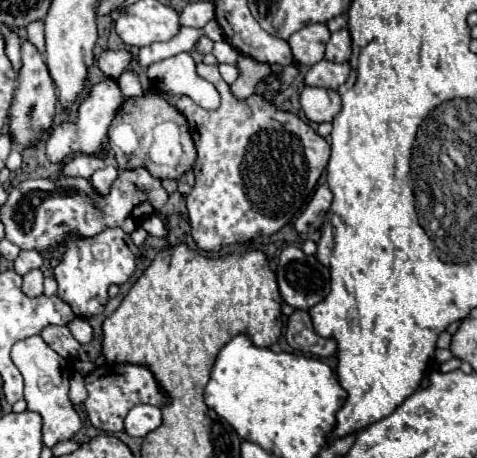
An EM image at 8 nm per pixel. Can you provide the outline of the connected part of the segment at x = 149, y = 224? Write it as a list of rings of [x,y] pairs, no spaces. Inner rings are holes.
[[[147,216],[141,220],[141,226],[151,234],[151,236],[157,236],[157,238],[165,238],[167,236],[167,228],[165,224],[157,218],[157,216]]]

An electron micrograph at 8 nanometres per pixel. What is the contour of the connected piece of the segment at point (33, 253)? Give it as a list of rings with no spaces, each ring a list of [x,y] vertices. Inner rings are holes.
[[[21,250],[19,256],[13,262],[13,268],[19,276],[25,276],[27,272],[31,272],[35,268],[41,268],[41,264],[43,264],[43,256],[37,250],[27,250],[27,252]]]

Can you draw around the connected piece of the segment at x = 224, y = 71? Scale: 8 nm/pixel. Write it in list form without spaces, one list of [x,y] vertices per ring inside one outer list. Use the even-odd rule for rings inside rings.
[[[219,64],[219,74],[227,84],[233,84],[239,76],[239,70],[237,70],[237,66],[231,66],[231,64]]]

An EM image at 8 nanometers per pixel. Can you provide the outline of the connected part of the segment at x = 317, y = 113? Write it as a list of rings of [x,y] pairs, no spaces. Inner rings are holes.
[[[307,86],[301,92],[301,108],[307,120],[315,124],[333,122],[333,116],[337,116],[337,112],[341,110],[341,98],[335,90]]]

